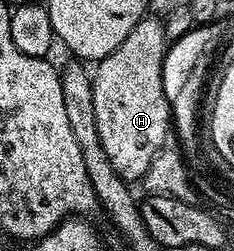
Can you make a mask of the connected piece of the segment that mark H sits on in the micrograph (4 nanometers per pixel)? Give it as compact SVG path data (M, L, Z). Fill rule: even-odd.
M144 17L113 53L98 60L99 68L94 68L91 77L93 113L97 117L101 149L105 149L109 165L128 181L146 176L153 157L168 142L173 127L171 106L163 88L163 56L169 44L163 32L164 20L151 18Z

